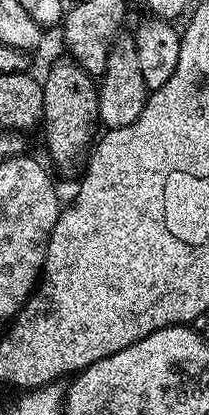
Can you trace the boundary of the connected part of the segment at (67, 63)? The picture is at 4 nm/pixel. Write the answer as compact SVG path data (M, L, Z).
M67 59L55 62L41 81L45 145L54 165L52 168L63 175L71 175L80 168L99 112L98 88L94 78L81 69L76 61Z

